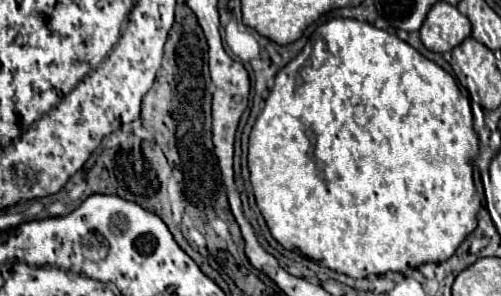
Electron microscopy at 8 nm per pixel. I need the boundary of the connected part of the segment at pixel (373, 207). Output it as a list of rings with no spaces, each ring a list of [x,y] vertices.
[[[341,17],[329,19],[329,21],[325,21],[323,25],[319,25],[319,27],[313,31],[313,35],[309,37],[307,45],[301,49],[301,53],[299,53],[293,61],[289,61],[289,63],[275,75],[275,85],[273,85],[273,89],[269,91],[269,97],[267,97],[267,101],[265,101],[265,107],[263,107],[261,115],[257,117],[257,121],[255,121],[255,125],[253,125],[253,131],[251,131],[251,135],[249,135],[249,155],[247,155],[247,161],[249,161],[249,173],[251,173],[251,185],[253,185],[253,193],[255,193],[255,203],[257,203],[259,211],[261,211],[261,215],[263,215],[263,219],[265,219],[265,223],[267,223],[271,235],[273,235],[273,239],[275,239],[281,247],[285,247],[285,249],[297,249],[297,251],[301,251],[307,259],[311,259],[311,261],[323,261],[323,267],[329,267],[329,269],[333,269],[333,271],[343,273],[343,275],[349,275],[349,277],[353,277],[353,279],[361,279],[361,277],[367,277],[367,275],[383,275],[383,273],[387,273],[387,271],[407,273],[409,269],[417,269],[417,267],[423,265],[423,263],[443,263],[443,261],[447,261],[447,259],[455,253],[455,249],[461,245],[461,241],[477,227],[477,213],[479,213],[479,207],[481,207],[479,195],[477,195],[475,185],[473,185],[473,159],[475,159],[477,153],[479,153],[479,139],[477,139],[477,133],[475,133],[473,127],[472,102],[475,101],[471,99],[469,91],[467,91],[463,85],[461,85],[461,91],[459,91],[455,79],[453,79],[445,69],[441,69],[437,63],[425,59],[419,51],[415,51],[409,43],[401,41],[395,33],[385,29],[377,29],[375,25],[365,23],[365,21],[341,19]]]

